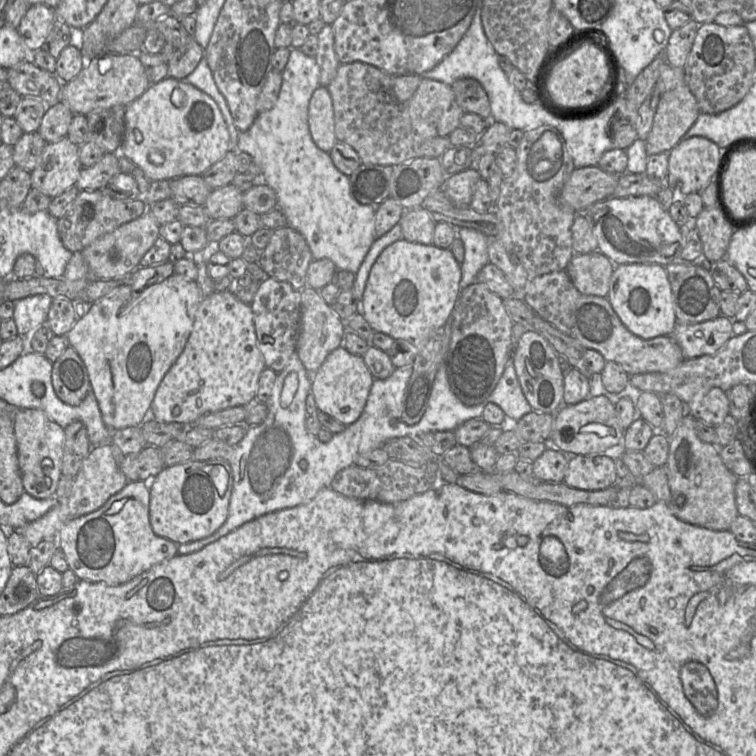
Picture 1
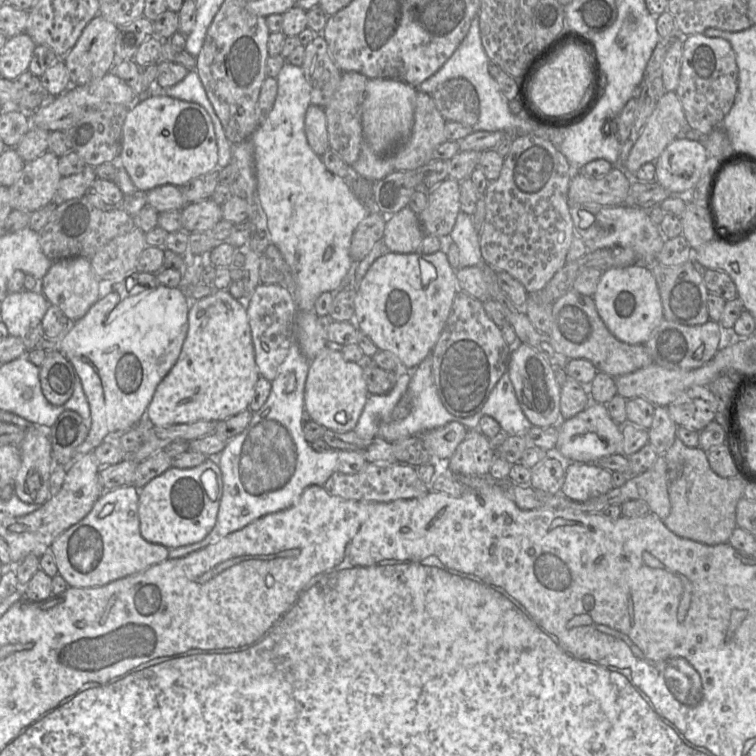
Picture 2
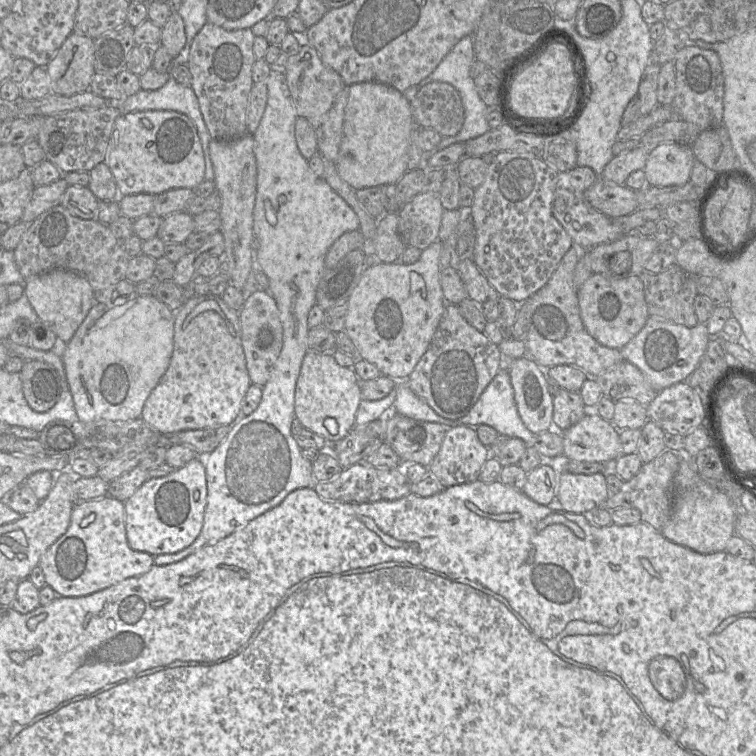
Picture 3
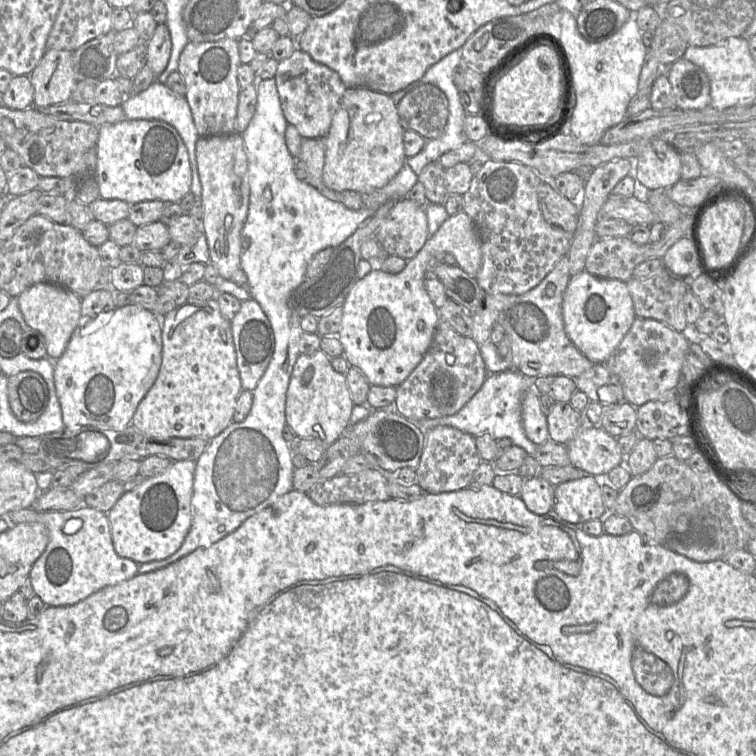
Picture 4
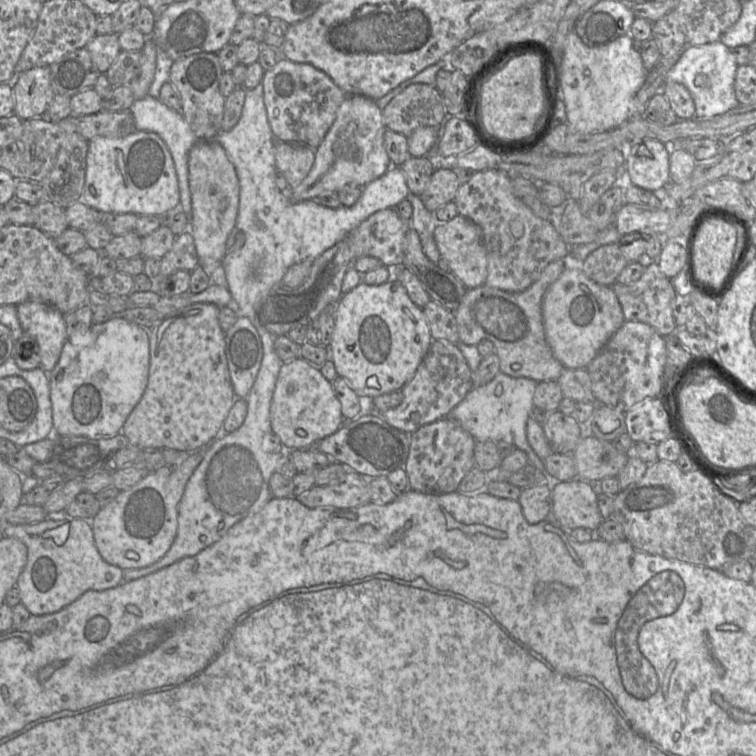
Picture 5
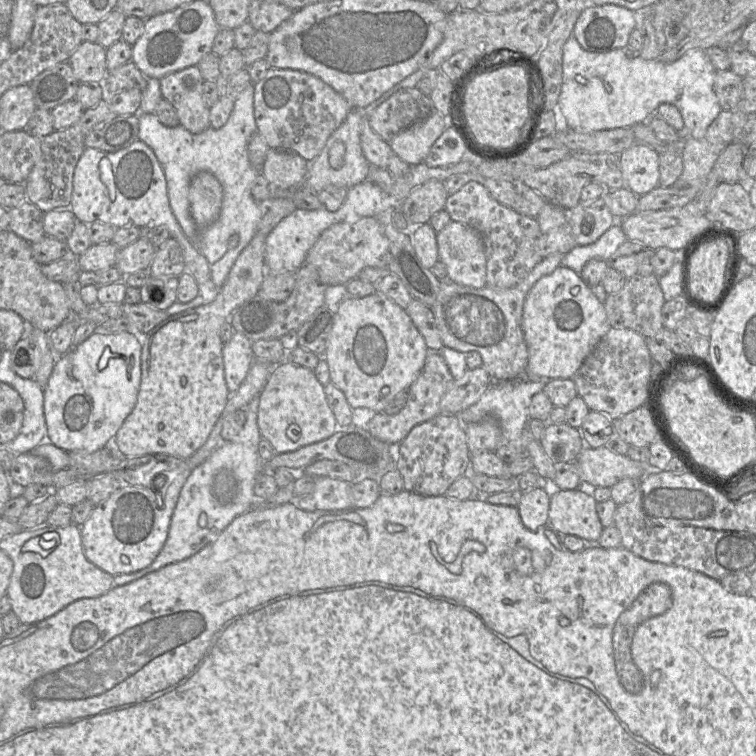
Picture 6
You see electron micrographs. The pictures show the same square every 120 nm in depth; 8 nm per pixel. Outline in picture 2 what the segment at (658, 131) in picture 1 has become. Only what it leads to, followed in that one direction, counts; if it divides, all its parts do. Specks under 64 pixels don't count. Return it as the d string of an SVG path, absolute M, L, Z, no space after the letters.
M675 91L665 92L645 124L625 161L625 171L635 175L645 163L654 162L676 138L682 135L687 120Z

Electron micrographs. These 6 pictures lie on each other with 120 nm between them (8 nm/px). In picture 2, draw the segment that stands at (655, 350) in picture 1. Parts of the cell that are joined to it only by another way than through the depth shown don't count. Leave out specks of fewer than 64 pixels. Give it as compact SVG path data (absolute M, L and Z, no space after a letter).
M570 290L553 303L551 330L548 334L554 350L569 360L586 359L598 372L618 377L653 364L644 344L627 344L617 339L599 316L594 299Z

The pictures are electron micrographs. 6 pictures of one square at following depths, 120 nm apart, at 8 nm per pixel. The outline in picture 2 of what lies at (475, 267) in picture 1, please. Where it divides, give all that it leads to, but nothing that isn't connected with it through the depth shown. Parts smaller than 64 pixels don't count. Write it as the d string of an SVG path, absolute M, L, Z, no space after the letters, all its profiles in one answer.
M460 211L450 236L459 249L460 268L484 263L480 250L479 233L473 225L471 215Z

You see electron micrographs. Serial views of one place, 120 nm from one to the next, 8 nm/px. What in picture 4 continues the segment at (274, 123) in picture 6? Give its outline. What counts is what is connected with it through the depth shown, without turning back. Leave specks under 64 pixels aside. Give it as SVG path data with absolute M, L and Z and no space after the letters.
M297 48L288 58L279 62L274 79L281 108L288 124L294 125L304 139L323 139L329 131L332 119L347 89L337 72L314 61L309 54Z

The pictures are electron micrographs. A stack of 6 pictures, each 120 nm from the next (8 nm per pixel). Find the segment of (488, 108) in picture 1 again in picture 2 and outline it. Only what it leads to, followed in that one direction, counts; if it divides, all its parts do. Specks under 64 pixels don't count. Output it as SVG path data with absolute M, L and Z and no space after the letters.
M453 78L440 84L431 93L435 105L446 121L474 126L480 103L474 86L465 78Z

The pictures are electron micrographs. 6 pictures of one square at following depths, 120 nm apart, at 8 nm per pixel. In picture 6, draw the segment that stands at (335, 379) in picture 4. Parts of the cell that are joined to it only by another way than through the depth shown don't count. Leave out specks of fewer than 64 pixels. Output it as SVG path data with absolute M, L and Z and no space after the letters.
M288 361L273 367L260 393L257 422L262 438L271 443L276 453L295 451L324 440L338 430L324 386L315 376L314 370Z

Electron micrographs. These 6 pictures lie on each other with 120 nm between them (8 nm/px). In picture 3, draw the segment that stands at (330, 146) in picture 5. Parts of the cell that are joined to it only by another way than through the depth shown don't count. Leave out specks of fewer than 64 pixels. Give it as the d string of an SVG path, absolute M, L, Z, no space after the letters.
M375 81L350 85L343 122L343 136L338 159L335 163L338 175L354 189L395 184L407 170L414 127L410 101L405 98L402 92Z

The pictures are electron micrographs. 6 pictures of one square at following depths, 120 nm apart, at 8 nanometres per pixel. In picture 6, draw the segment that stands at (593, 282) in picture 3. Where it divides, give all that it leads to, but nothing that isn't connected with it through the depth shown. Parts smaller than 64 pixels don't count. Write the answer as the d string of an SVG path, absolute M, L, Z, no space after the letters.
M559 266L533 285L524 302L522 330L529 354L524 380L571 379L611 328L604 303L595 296L580 274L570 268Z

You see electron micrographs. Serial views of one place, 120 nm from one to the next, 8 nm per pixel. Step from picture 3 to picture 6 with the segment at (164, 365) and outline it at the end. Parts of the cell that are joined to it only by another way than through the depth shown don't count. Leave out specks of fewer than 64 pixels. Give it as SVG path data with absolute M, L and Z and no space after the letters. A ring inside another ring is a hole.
M93 333L76 347L58 356L44 388L44 416L49 441L66 452L92 453L112 446L117 431L132 412L137 401L141 382L141 352L142 338L134 333ZM106 349L109 349L112 356L108 358L106 366L99 369L98 362Z

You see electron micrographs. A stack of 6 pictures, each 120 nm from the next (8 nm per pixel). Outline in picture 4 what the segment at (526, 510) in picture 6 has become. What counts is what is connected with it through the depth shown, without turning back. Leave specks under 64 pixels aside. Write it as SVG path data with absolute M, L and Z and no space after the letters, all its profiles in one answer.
M540 476L525 480L520 497L532 513L554 515L554 486Z

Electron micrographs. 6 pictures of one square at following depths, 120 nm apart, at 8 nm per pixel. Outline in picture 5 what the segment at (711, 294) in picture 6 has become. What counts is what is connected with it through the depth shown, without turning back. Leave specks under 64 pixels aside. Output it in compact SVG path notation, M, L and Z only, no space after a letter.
M710 219L700 228L693 249L694 281L711 292L723 286L732 260L736 229L720 219Z

